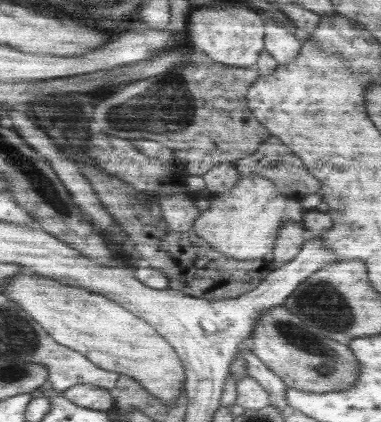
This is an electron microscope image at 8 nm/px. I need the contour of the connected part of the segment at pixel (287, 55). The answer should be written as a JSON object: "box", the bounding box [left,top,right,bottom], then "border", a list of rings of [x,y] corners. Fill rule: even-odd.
{"box":[264,22,302,63],"border":[[[265,22],[264,49],[279,63],[292,61],[301,50],[302,40],[288,27],[275,22]]]}

